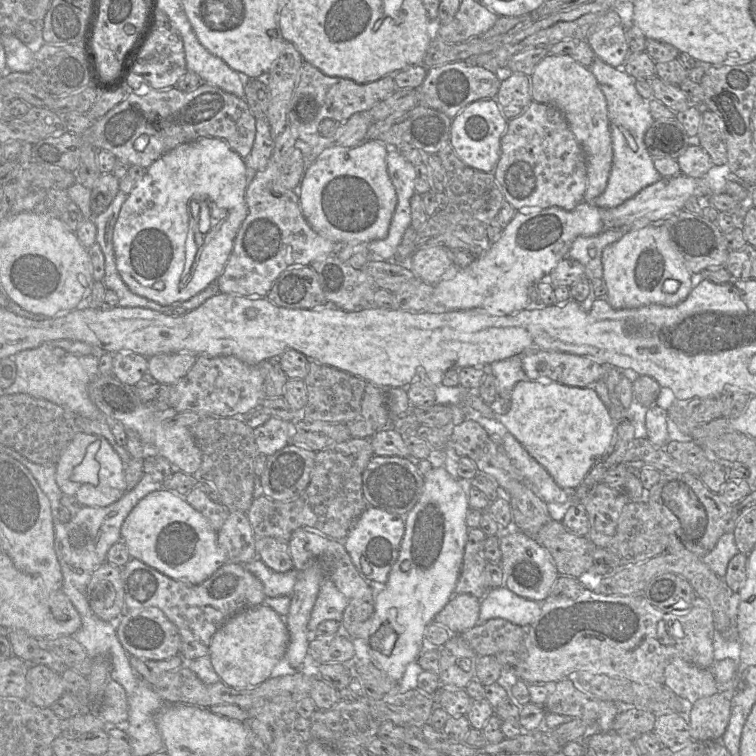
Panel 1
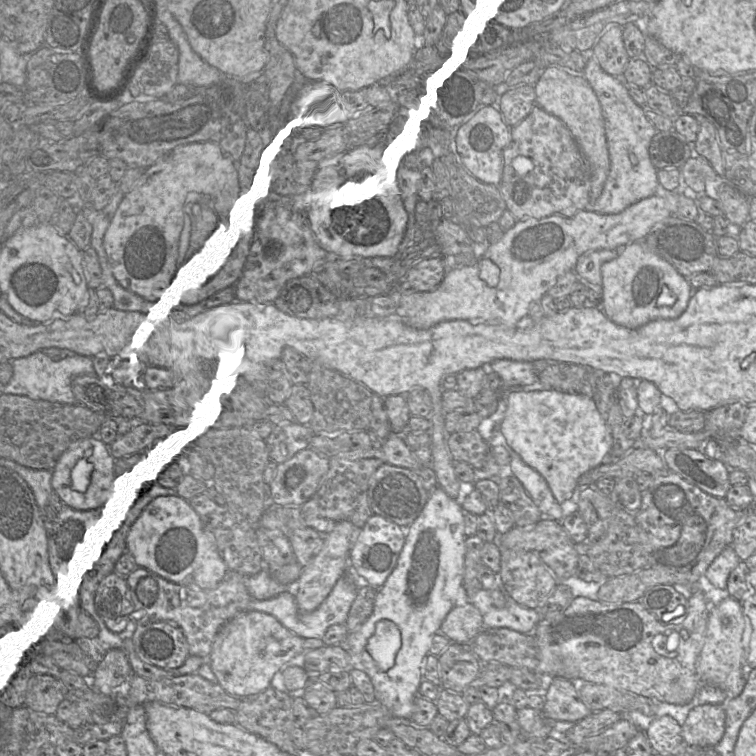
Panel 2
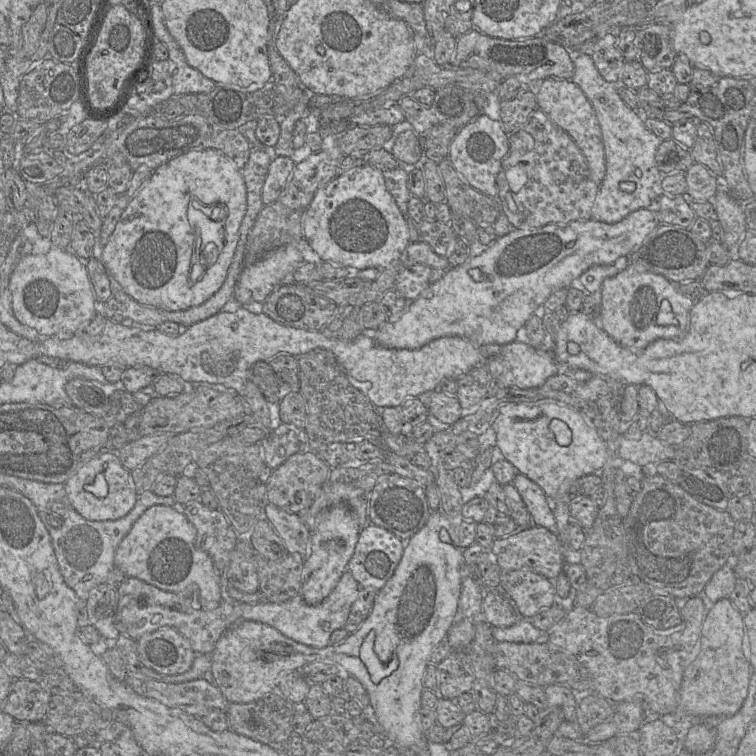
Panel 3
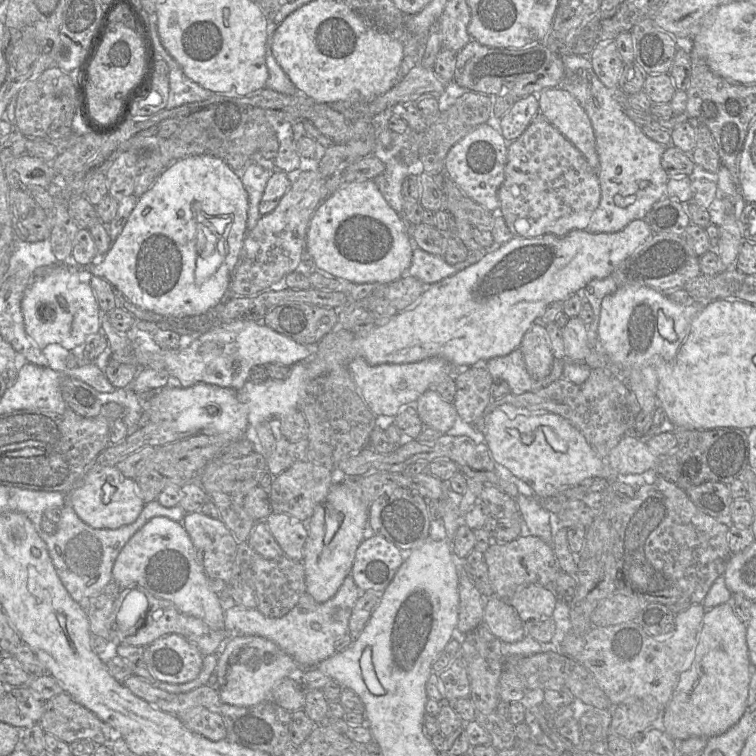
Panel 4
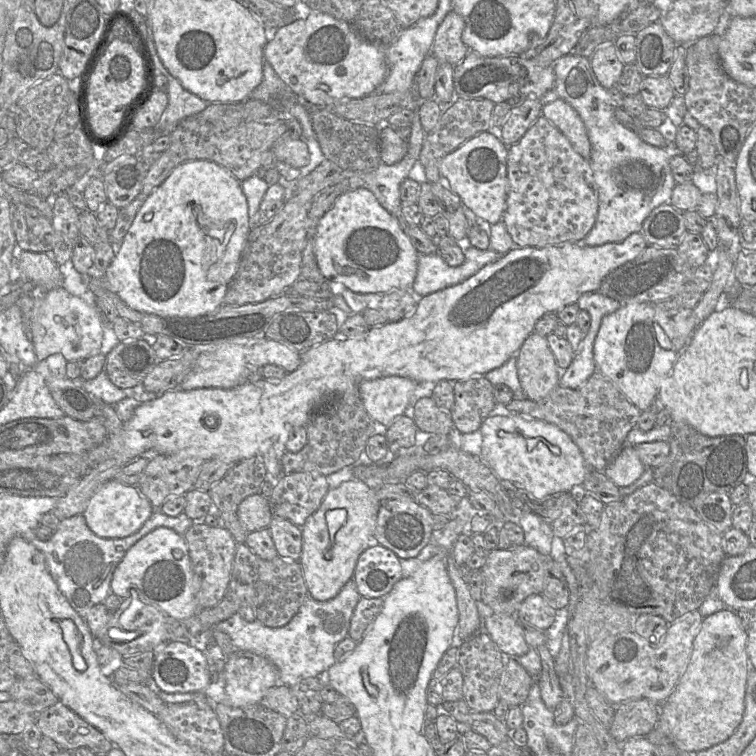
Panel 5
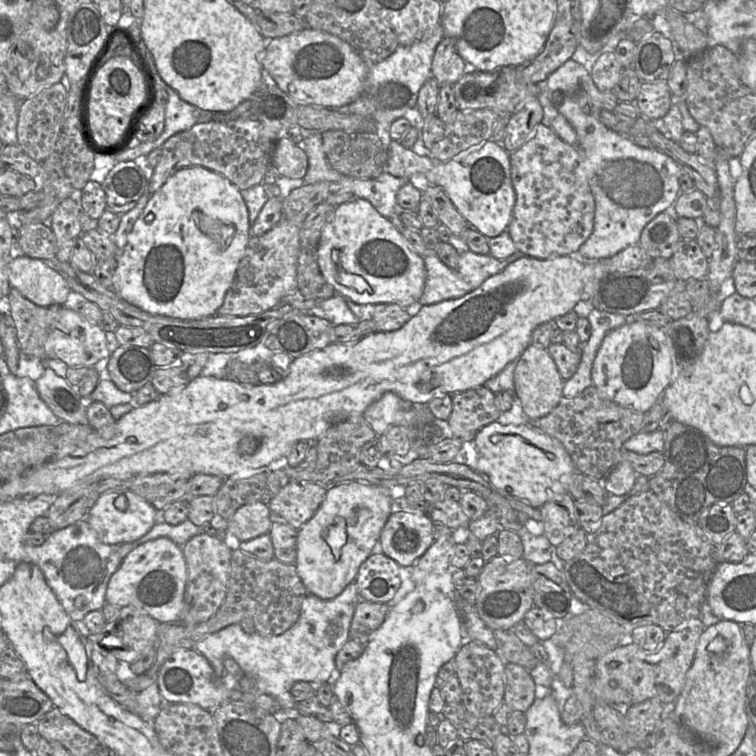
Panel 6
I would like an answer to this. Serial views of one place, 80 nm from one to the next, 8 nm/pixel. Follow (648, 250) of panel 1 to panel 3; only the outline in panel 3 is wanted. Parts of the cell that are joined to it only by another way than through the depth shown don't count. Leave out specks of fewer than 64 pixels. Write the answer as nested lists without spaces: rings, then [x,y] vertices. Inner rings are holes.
[[[629,265],[625,270],[606,278],[602,283],[600,327],[620,345],[632,350],[642,350],[655,340],[681,337],[687,330],[689,314],[694,302],[664,276],[636,272]],[[664,300],[670,304],[676,325],[661,325],[657,322],[660,305]]]

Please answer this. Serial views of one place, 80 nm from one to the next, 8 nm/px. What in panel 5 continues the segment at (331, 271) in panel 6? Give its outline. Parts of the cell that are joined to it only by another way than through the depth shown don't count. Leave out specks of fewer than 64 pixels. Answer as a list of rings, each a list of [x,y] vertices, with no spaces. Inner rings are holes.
[[[366,188],[342,193],[321,217],[316,227],[314,254],[326,281],[338,282],[355,293],[384,294],[392,289],[408,289],[417,275],[419,253],[396,217],[382,207],[375,195]]]

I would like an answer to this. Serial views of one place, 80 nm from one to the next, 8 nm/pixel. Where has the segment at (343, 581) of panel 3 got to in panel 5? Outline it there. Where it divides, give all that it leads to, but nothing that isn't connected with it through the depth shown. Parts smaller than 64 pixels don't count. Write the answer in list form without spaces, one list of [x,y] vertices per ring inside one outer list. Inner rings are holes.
[[[351,578],[331,600],[317,601],[308,595],[298,612],[282,627],[271,628],[257,619],[248,622],[236,613],[214,628],[230,637],[234,651],[253,652],[267,658],[276,667],[279,682],[292,689],[304,678],[320,676],[336,662],[334,649],[348,636],[350,620],[360,598]]]

